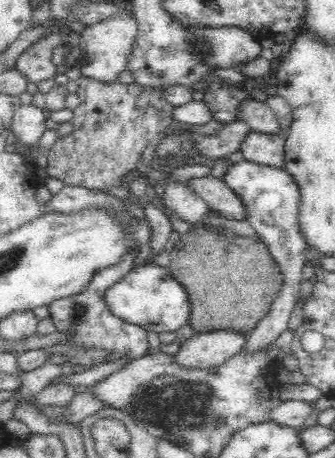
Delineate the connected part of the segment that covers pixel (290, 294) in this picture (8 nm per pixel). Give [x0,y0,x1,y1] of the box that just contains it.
[222,159,307,354]

